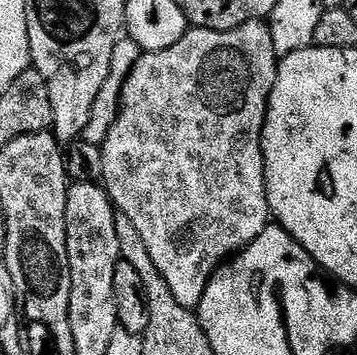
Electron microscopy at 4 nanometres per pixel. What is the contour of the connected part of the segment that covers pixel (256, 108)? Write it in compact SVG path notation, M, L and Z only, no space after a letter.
M251 20L249 24L243 24L241 28L229 32L193 27L174 46L161 52L149 52L141 57L136 69L128 76L126 106L114 125L115 136L117 134L116 148L120 151L121 162L124 163L124 196L128 199L129 210L132 211L132 224L142 232L153 262L168 279L169 286L176 291L175 299L185 308L192 310L199 305L208 283L221 265L253 244L267 230L273 219L272 207L268 201L268 174L264 171L264 122L268 118L268 99L272 97L278 71L276 37L273 29L259 20Z

